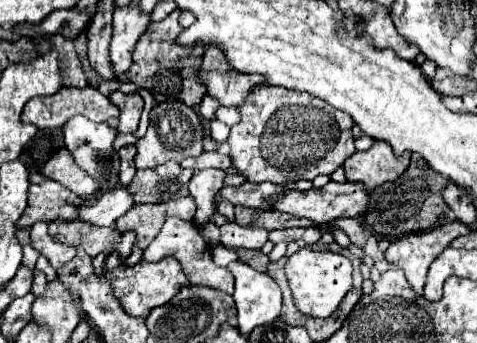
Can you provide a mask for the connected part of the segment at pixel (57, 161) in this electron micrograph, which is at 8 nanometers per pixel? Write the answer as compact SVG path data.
M61 148L59 152L55 152L47 160L47 164L43 166L41 174L45 178L51 178L51 180L63 184L65 188L69 188L71 192L75 192L79 196L93 194L93 192L99 190L99 182L95 178L89 178L89 174L85 174L85 170L81 170L73 162L71 154L65 148Z

